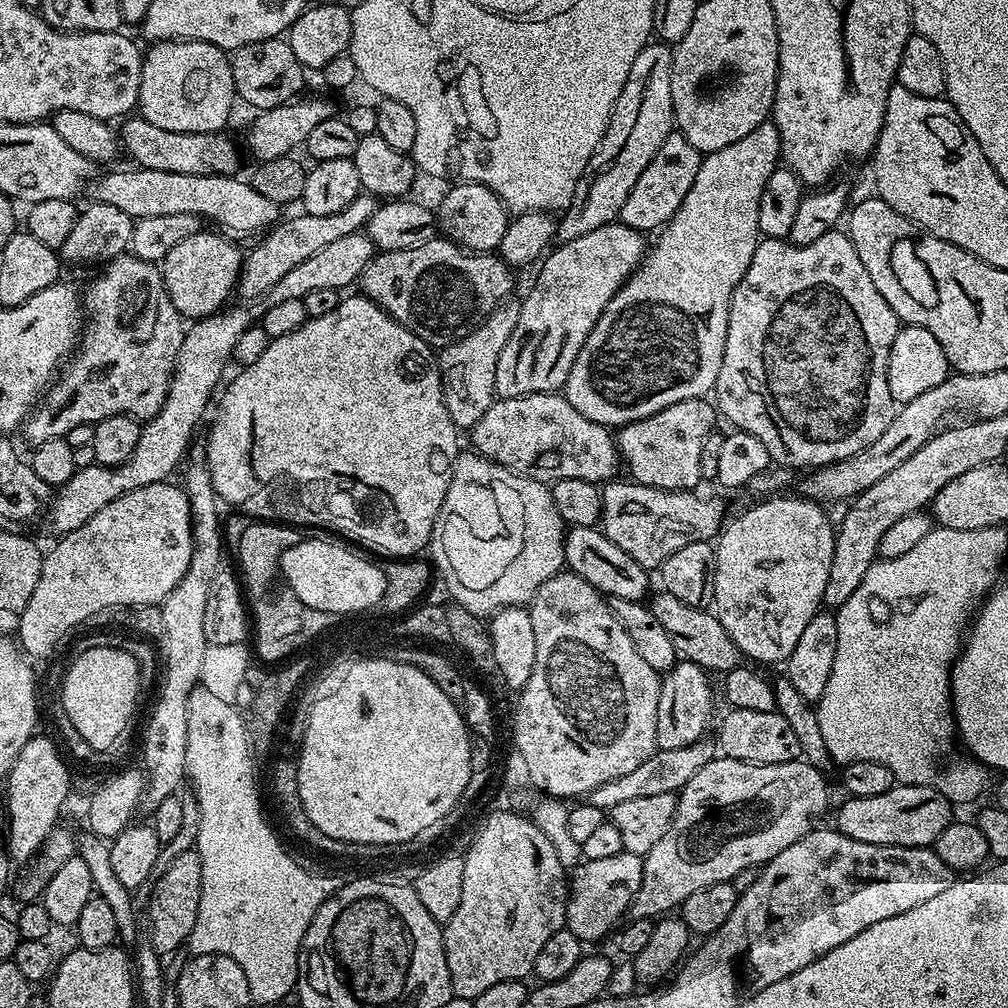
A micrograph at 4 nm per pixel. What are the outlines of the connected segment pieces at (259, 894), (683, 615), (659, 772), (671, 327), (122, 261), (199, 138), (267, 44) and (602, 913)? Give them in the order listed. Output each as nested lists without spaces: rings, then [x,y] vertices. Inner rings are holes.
[[[197,686],[190,694],[190,705],[188,705],[188,737],[186,738],[186,766],[188,767],[186,776],[192,780],[191,791],[194,793],[201,808],[201,829],[198,832],[195,851],[200,854],[202,862],[202,894],[200,895],[200,905],[198,906],[198,918],[194,922],[194,930],[188,936],[186,945],[187,951],[192,956],[200,955],[222,955],[229,956],[242,968],[246,980],[249,983],[249,994],[256,1004],[276,1004],[279,1000],[284,1000],[288,995],[293,995],[298,984],[298,965],[300,963],[300,953],[304,942],[304,935],[310,926],[317,910],[323,906],[325,900],[341,887],[342,880],[336,876],[315,876],[312,872],[307,872],[304,868],[299,868],[290,857],[284,853],[284,848],[280,845],[278,837],[272,833],[270,825],[264,821],[264,816],[260,813],[260,792],[256,789],[256,768],[252,765],[254,753],[248,735],[248,725],[245,724],[239,707],[235,703],[227,704],[210,694],[209,690]]]
[[[660,590],[656,597],[653,595],[650,600],[650,607],[654,618],[662,622],[662,627],[666,629],[666,634],[674,642],[677,653],[683,659],[689,660],[691,664],[698,664],[709,673],[720,672],[727,674],[731,668],[737,667],[736,656],[741,655],[738,645],[726,634],[720,619],[711,611],[704,612],[703,607],[695,608],[689,604],[684,604],[674,594]]]
[[[693,740],[690,746],[661,747],[630,774],[616,778],[614,782],[606,782],[589,792],[586,797],[587,803],[611,810],[618,806],[618,802],[630,802],[630,798],[646,798],[646,794],[679,793],[680,789],[686,786],[686,782],[690,782],[690,778],[694,778],[694,774],[698,774],[698,770],[702,770],[702,766],[706,766],[717,755],[717,745],[713,741],[711,744],[710,740]]]
[[[771,122],[759,124],[738,142],[730,142],[730,146],[722,146],[722,150],[714,150],[701,159],[698,174],[694,178],[694,186],[690,186],[686,198],[682,198],[682,206],[669,218],[667,224],[659,229],[658,235],[655,237],[657,240],[653,244],[651,241],[646,255],[641,259],[632,275],[612,293],[608,304],[602,310],[602,314],[596,320],[588,337],[582,342],[582,346],[570,366],[570,372],[564,380],[562,395],[565,400],[570,402],[570,406],[574,406],[574,410],[578,410],[578,414],[590,418],[590,422],[603,424],[609,430],[619,430],[626,424],[632,424],[636,420],[645,420],[658,414],[658,410],[666,410],[666,406],[674,406],[674,402],[707,397],[715,389],[718,370],[722,366],[722,354],[726,346],[726,330],[730,318],[732,295],[742,282],[742,278],[754,258],[754,250],[762,239],[758,226],[758,202],[762,198],[762,190],[766,186],[770,174],[776,171],[779,160],[780,139],[775,124]]]
[[[131,254],[115,256],[101,268],[104,269],[93,278],[92,285],[82,292],[83,311],[85,308],[92,315],[92,321],[79,337],[78,351],[48,389],[42,406],[37,407],[27,421],[26,429],[32,442],[55,436],[67,437],[68,432],[83,424],[95,426],[99,420],[123,412],[137,418],[151,418],[156,415],[168,393],[168,381],[172,379],[172,370],[176,367],[176,355],[184,341],[186,324],[179,310],[170,302],[161,269],[153,261]]]
[[[128,118],[123,121],[122,148],[136,159],[135,163],[142,168],[162,170],[174,174],[194,174],[195,176],[231,176],[240,164],[236,153],[236,144],[230,137],[219,132],[171,132],[154,126],[143,118]]]
[[[277,38],[247,44],[231,53],[232,77],[236,96],[244,99],[255,110],[277,108],[290,104],[301,95],[304,88],[306,70],[290,50],[287,39]]]
[[[622,851],[611,858],[584,860],[570,876],[567,931],[575,934],[581,942],[602,939],[612,927],[615,929],[625,919],[643,877],[644,861],[632,852]]]

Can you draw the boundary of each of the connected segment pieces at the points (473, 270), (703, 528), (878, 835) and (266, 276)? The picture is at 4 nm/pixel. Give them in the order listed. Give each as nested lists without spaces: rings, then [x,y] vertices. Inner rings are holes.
[[[433,238],[417,248],[373,256],[366,270],[362,270],[358,288],[406,330],[439,350],[476,328],[492,313],[512,288],[511,274],[499,255],[473,253],[450,239]]]
[[[617,478],[603,485],[602,488],[604,497],[602,531],[604,537],[610,542],[614,542],[614,546],[626,550],[626,554],[630,554],[630,558],[634,558],[634,562],[638,562],[643,568],[659,569],[662,561],[670,554],[674,554],[674,550],[682,550],[682,546],[690,546],[690,542],[711,541],[721,531],[722,525],[725,523],[723,502],[707,500],[706,497],[699,496],[698,493],[699,491],[696,490],[655,488],[645,484],[637,484],[628,478]]]
[[[897,783],[886,794],[877,794],[875,798],[858,798],[857,796],[845,799],[845,804],[836,812],[834,827],[843,836],[854,838],[858,842],[871,844],[896,844],[899,848],[927,848],[935,845],[938,834],[946,830],[946,826],[953,823],[953,801],[935,786],[928,784]]]
[[[359,194],[346,209],[328,217],[299,214],[300,216],[294,217],[293,220],[286,221],[285,219],[277,223],[265,235],[269,236],[252,253],[250,251],[247,253],[244,271],[240,274],[239,295],[244,295],[248,300],[254,299],[255,296],[263,297],[272,289],[274,282],[278,282],[278,278],[294,270],[294,266],[306,262],[310,254],[318,254],[318,250],[330,246],[330,242],[338,242],[338,238],[346,238],[350,234],[361,231],[367,225],[368,219],[374,214],[377,206],[377,197],[371,194]]]

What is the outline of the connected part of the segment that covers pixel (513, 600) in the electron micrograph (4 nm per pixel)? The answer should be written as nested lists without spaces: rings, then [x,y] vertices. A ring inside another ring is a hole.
[[[475,450],[467,451],[461,451],[452,466],[452,481],[432,528],[430,560],[439,579],[440,576],[444,579],[453,596],[451,599],[475,616],[484,618],[499,608],[527,605],[538,586],[565,567],[566,525],[558,514],[558,506],[554,506],[552,489],[545,481],[521,476]]]

